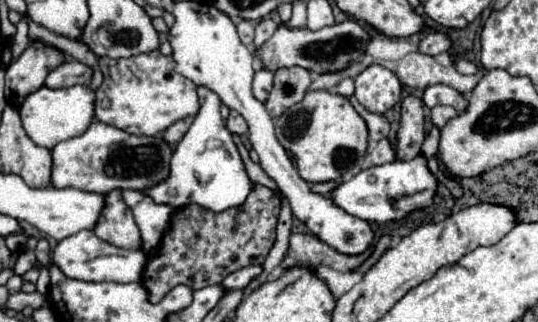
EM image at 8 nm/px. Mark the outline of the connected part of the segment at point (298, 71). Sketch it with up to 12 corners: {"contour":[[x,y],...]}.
{"contour":[[279,68],[265,102],[271,118],[301,102],[311,72]]}

